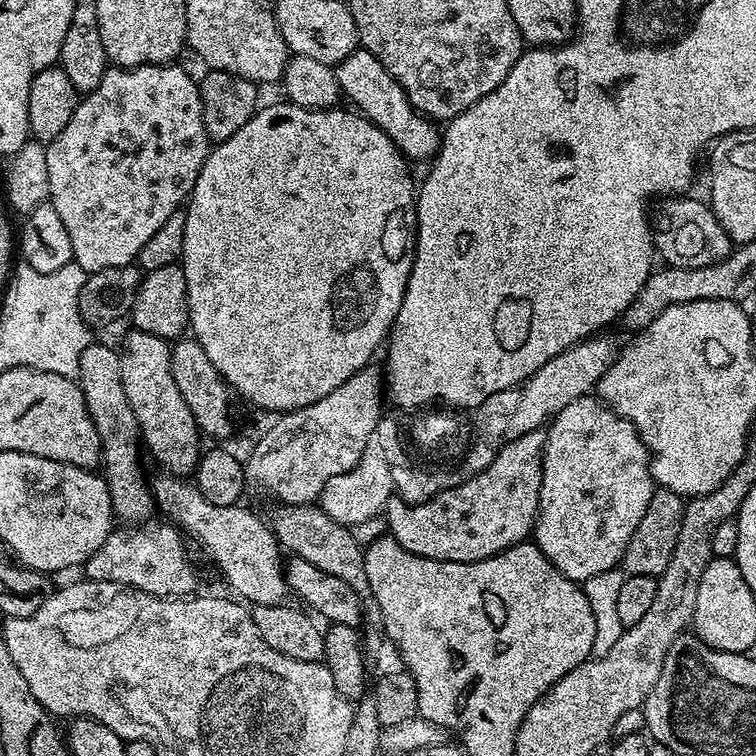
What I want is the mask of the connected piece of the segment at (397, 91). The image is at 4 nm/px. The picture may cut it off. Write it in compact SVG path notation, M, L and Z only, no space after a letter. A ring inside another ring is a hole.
M366 50L351 52L341 64L335 65L336 81L340 83L341 93L353 100L355 107L368 121L377 124L394 142L396 149L409 161L431 161L440 150L442 132L428 117L417 112L416 107L408 101L404 87Z

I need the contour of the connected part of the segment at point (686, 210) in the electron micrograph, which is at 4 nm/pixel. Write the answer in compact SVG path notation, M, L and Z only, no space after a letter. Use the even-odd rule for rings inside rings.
M664 198L655 205L650 216L652 226L652 242L654 252L660 256L665 265L680 268L680 260L684 260L684 268L693 268L696 262L704 262L708 258L700 258L700 254L712 254L712 258L721 256L723 260L733 251L734 245L729 235L723 230L711 207L704 201L684 200L688 198Z

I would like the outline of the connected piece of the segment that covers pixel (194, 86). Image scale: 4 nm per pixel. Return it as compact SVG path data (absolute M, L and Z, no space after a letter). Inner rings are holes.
M179 63L167 64L143 64L137 68L109 67L108 72L98 82L93 92L87 93L77 103L70 122L66 122L66 130L58 134L58 138L47 141L46 144L46 167L50 173L50 190L52 195L50 202L54 210L58 210L58 218L62 218L62 226L70 234L70 246L72 247L72 259L75 264L85 273L91 274L107 268L121 268L133 263L139 257L142 246L154 238L158 226L170 218L187 201L192 194L192 188L196 184L198 174L206 162L210 151L210 141L206 134L206 126L202 122L202 102L200 101L200 85L184 68L179 68Z

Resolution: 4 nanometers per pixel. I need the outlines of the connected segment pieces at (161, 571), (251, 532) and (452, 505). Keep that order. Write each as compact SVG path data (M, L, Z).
M156 523L120 526L109 532L102 546L98 546L98 550L83 565L83 575L89 580L125 584L151 596L191 597L197 591L196 568L184 549L185 537L181 529L171 523Z
M161 473L151 481L150 487L157 509L161 509L171 523L200 540L241 599L254 606L283 603L284 592L288 590L284 554L265 521L263 523L252 511L244 508L245 505L219 506L208 502L193 481L171 473Z
M540 430L514 438L485 472L457 488L440 492L424 504L409 504L394 494L386 509L387 531L408 552L463 564L497 556L515 544L525 543L533 535L540 514L545 439Z

